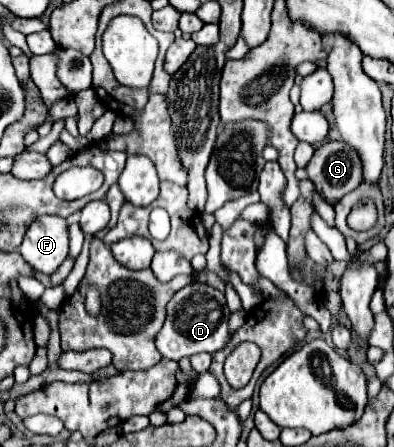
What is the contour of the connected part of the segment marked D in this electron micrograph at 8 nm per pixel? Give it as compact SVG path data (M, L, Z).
M193 282L183 290L179 290L167 304L167 320L161 332L157 334L157 350L161 352L163 358L175 360L175 362L199 352L207 352L207 354L219 352L231 340L229 316L231 316L231 310L225 304L223 292L211 288L209 284Z

